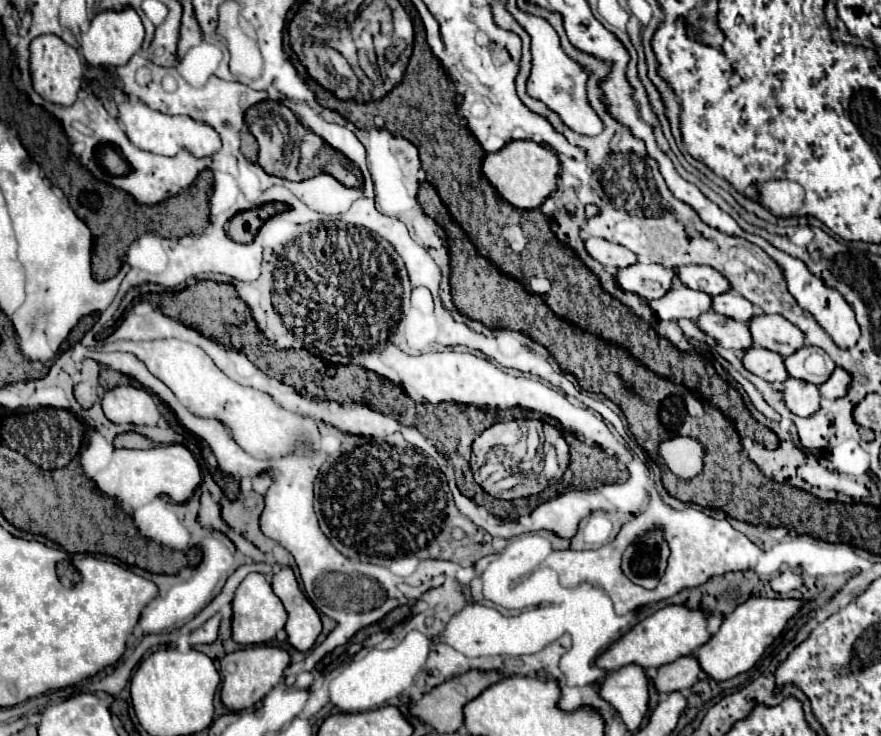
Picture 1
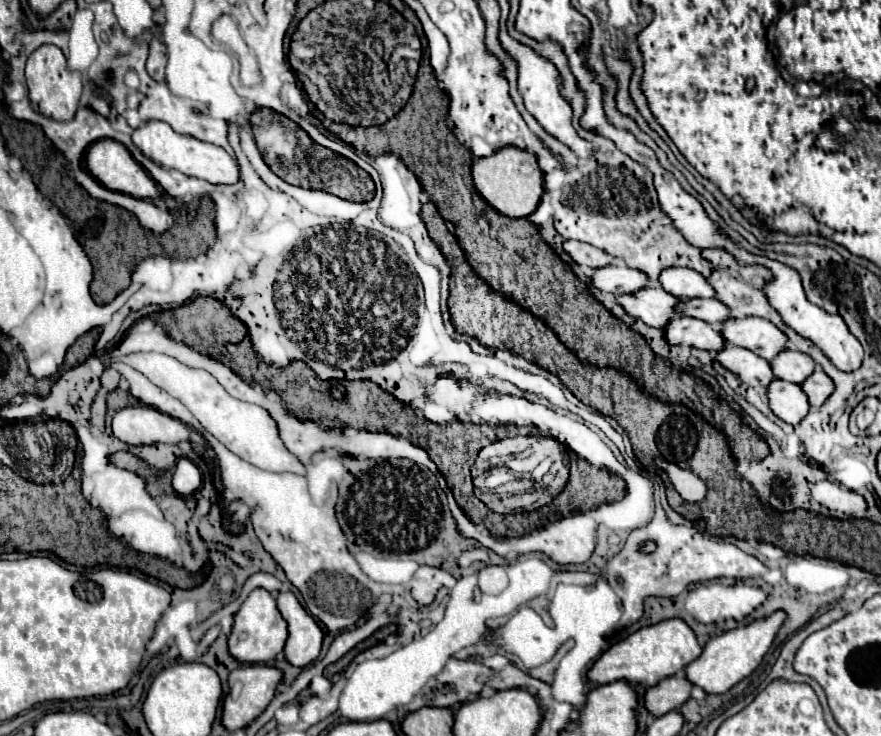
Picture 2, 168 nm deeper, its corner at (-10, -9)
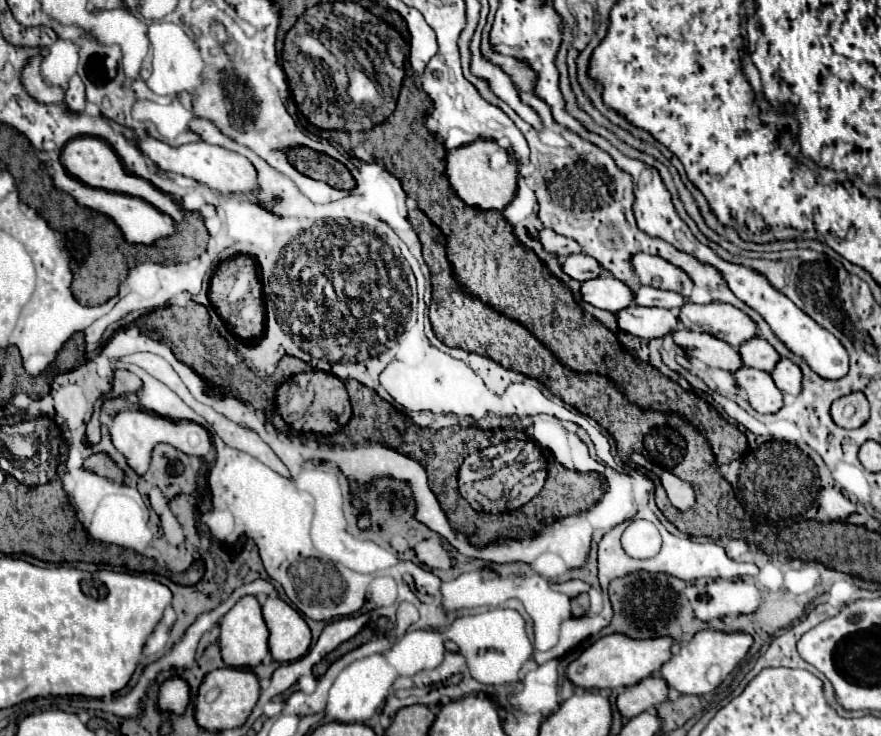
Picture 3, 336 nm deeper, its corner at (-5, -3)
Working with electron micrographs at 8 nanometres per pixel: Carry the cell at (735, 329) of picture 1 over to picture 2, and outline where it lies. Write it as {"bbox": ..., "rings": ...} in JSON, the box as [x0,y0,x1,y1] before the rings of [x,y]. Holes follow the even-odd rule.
{"bbox":[664,317,728,351],"rings":[[[694,317],[672,319],[664,331],[666,331],[666,339],[674,345],[698,347],[706,351],[722,351],[728,345],[726,339],[712,325]]]}

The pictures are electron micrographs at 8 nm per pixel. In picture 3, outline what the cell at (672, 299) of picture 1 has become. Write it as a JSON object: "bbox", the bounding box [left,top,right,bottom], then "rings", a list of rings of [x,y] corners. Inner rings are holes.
{"bbox":[581,271,641,313],"rings":[[[634,271],[631,277],[625,277],[625,279],[628,280],[621,283],[615,277],[609,277],[609,273],[603,273],[601,277],[595,277],[595,279],[587,279],[581,283],[581,297],[585,303],[591,303],[593,307],[617,313],[617,309],[625,309],[625,305],[633,305],[631,289],[641,286]]]}

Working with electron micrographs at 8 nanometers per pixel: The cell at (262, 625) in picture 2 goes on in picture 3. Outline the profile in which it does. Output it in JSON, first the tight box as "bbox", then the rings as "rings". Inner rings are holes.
{"bbox":[219,597,269,669],"rings":[[[243,597],[219,623],[219,649],[221,649],[221,657],[225,661],[227,667],[247,667],[253,669],[255,665],[259,665],[267,655],[269,655],[269,647],[267,647],[267,639],[269,639],[269,629],[263,621],[261,615],[261,605],[257,603],[255,597]]]}

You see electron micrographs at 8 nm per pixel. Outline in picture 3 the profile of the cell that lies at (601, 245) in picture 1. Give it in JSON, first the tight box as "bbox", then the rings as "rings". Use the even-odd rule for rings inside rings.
{"bbox":[539,229,581,257],"rings":[[[541,229],[539,231],[539,243],[547,253],[553,253],[557,257],[567,257],[573,253],[581,253],[581,247],[575,241],[569,241],[567,237],[561,237],[553,233],[551,229]]]}

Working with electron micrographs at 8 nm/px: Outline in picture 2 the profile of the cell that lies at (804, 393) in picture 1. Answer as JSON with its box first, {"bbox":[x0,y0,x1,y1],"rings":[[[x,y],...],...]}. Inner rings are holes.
{"bbox":[768,379,812,425],"rings":[[[782,379],[770,383],[768,397],[770,397],[770,409],[790,425],[798,425],[812,409],[808,395],[802,391],[802,387]]]}

